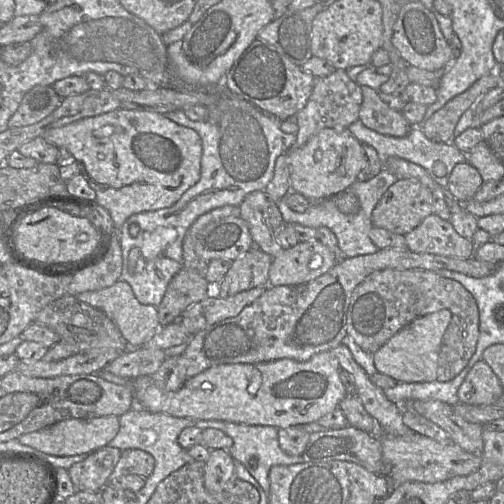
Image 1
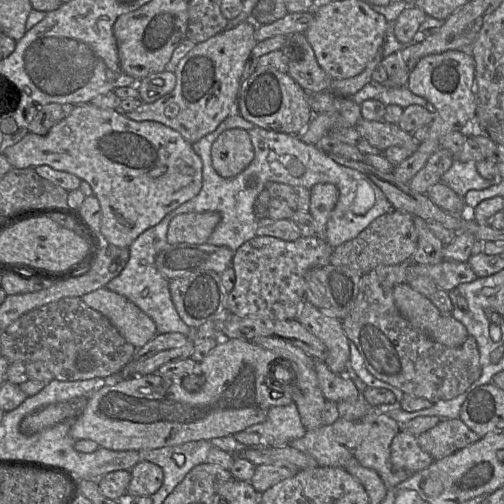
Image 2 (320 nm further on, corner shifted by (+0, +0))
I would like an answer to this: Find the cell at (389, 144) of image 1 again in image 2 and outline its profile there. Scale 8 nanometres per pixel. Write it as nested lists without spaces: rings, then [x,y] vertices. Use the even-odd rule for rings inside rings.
[[[454,160],[450,168],[442,175],[440,182],[450,187],[464,199],[470,190],[483,190],[492,185],[477,171],[475,162],[460,162]]]

